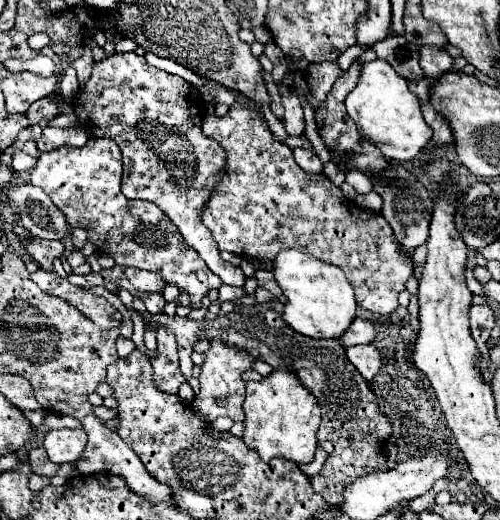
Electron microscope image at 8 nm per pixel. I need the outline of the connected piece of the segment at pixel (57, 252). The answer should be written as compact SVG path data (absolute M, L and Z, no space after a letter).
M30 238L28 242L22 242L22 246L26 248L26 252L32 256L32 260L36 260L44 270L52 272L52 262L54 258L62 256L64 252L64 244L62 242L52 242L52 240L40 240L40 238Z

